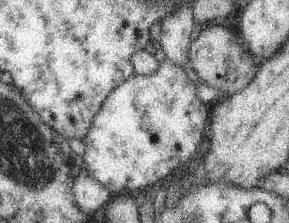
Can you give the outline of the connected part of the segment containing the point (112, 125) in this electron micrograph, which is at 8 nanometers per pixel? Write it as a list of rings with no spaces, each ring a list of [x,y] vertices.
[[[167,57],[158,62],[155,72],[149,75],[133,74],[118,84],[106,96],[81,140],[84,144],[84,154],[81,156],[83,168],[111,195],[121,192],[135,194],[157,182],[164,183],[171,175],[185,170],[198,152],[199,144],[205,139],[208,122],[209,104],[195,96],[195,89],[183,69]]]

